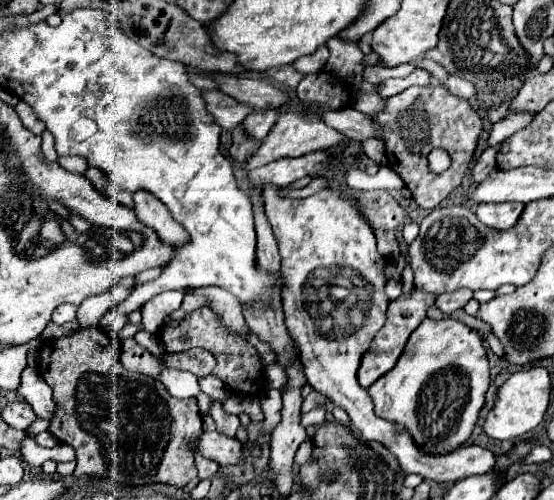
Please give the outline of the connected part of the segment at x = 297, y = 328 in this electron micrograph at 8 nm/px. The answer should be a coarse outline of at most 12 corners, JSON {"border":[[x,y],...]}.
{"border":[[262,189],[308,383],[404,473],[460,481],[492,451],[428,453],[372,413],[360,357],[388,259],[354,199]]}

